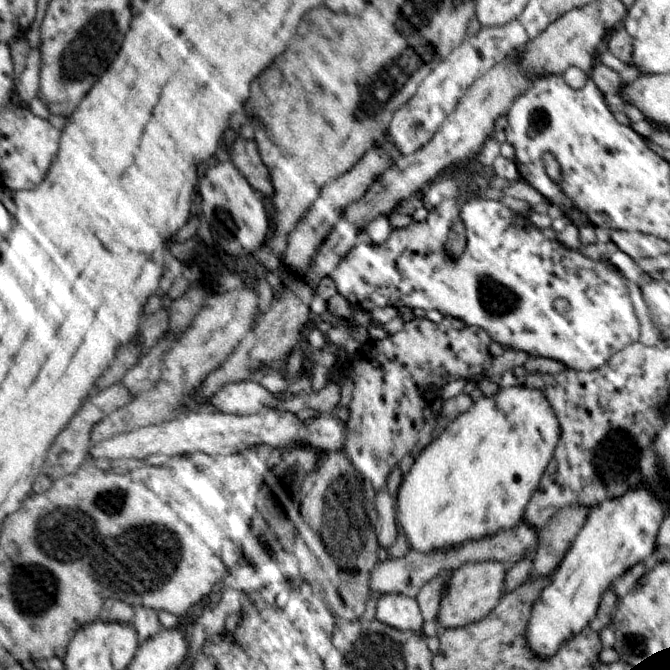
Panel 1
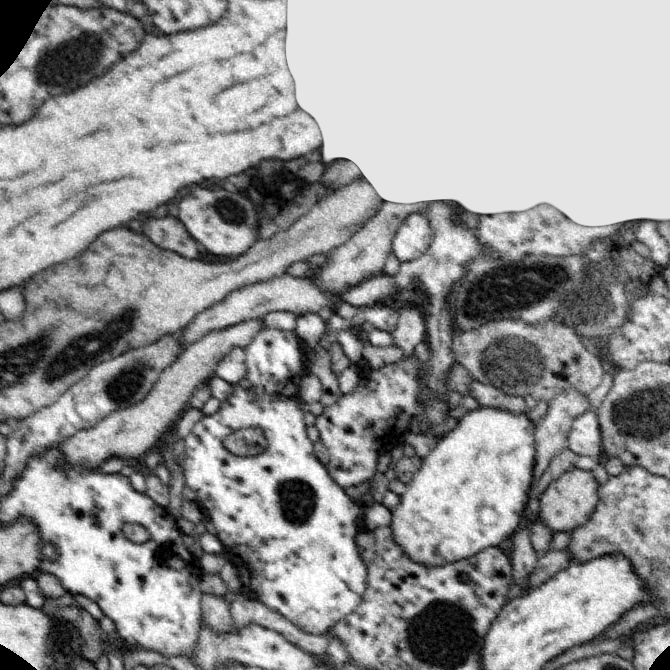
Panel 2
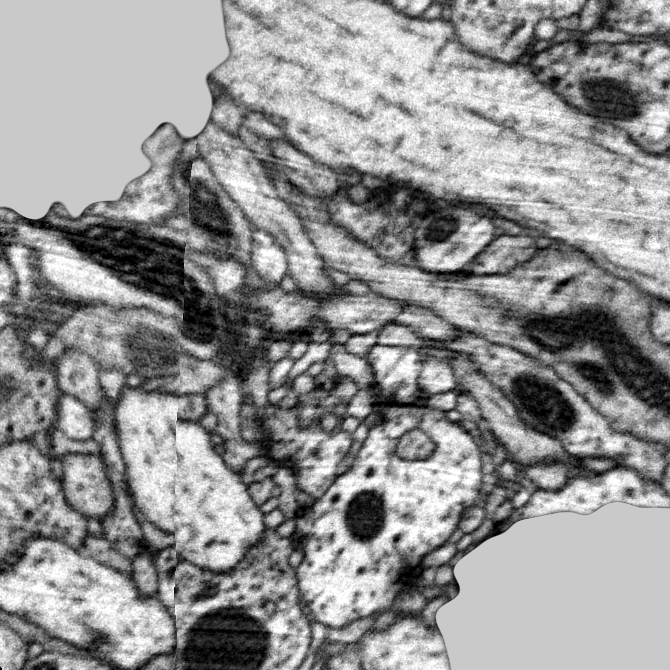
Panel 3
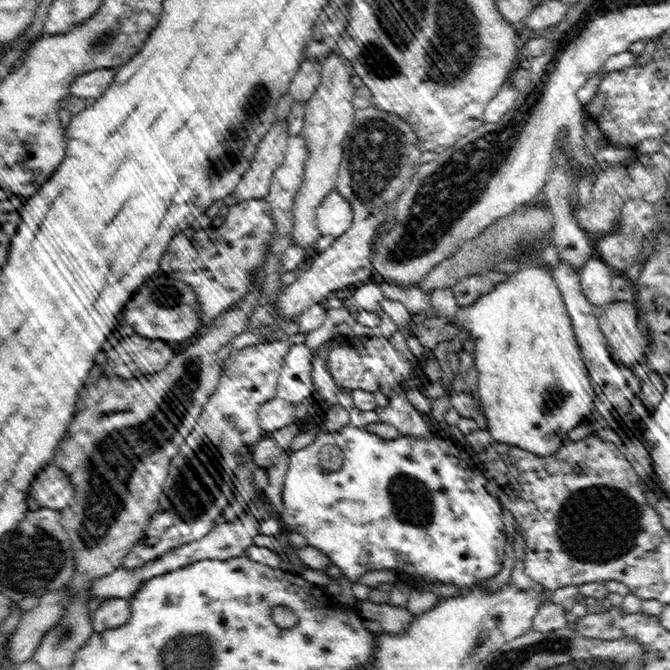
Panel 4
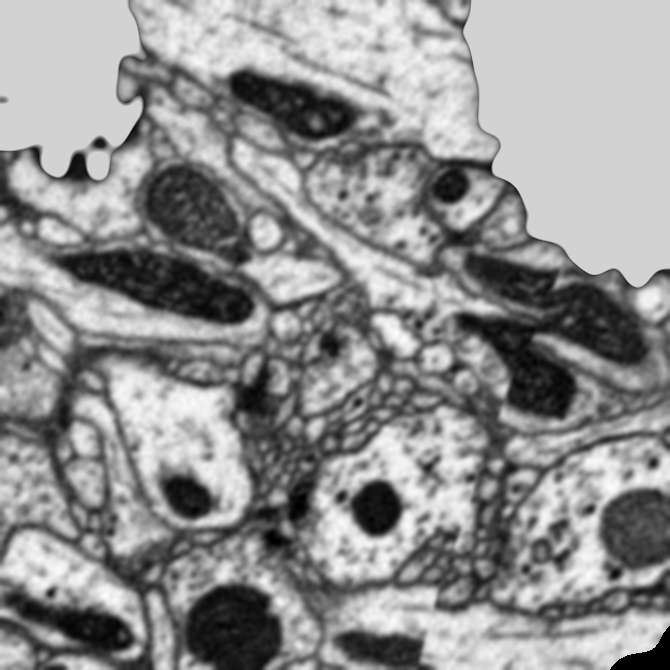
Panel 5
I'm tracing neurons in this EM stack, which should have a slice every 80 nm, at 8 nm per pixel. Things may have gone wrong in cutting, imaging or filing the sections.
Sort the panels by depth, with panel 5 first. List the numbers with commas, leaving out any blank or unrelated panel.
5, 4, 3, 2, 1

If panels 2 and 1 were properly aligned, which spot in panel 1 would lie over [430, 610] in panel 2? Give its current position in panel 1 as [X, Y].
[596, 444]

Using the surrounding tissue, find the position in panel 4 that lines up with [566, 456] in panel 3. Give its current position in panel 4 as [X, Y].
[201, 540]

